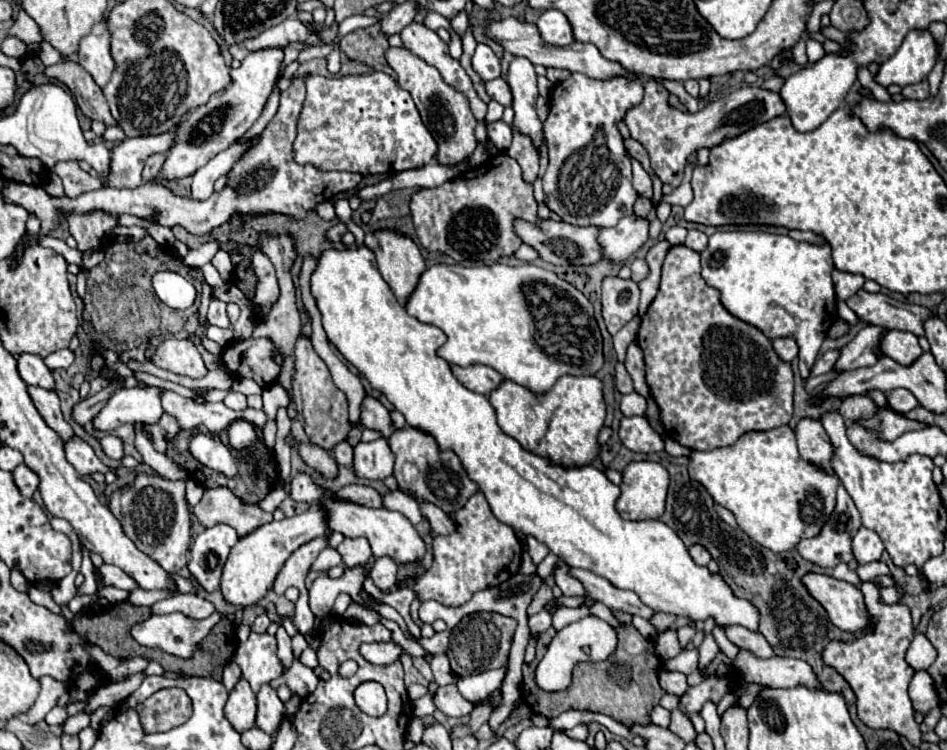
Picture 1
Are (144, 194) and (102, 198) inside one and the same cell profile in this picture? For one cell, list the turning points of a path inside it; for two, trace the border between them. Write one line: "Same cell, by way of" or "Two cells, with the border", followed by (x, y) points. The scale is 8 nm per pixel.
Same cell, by way of (115, 195)

